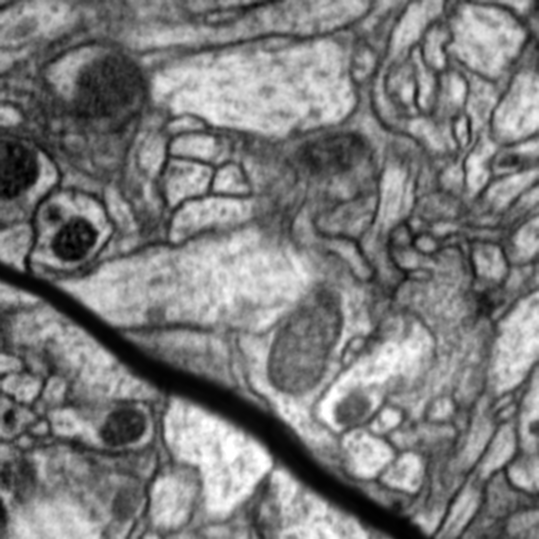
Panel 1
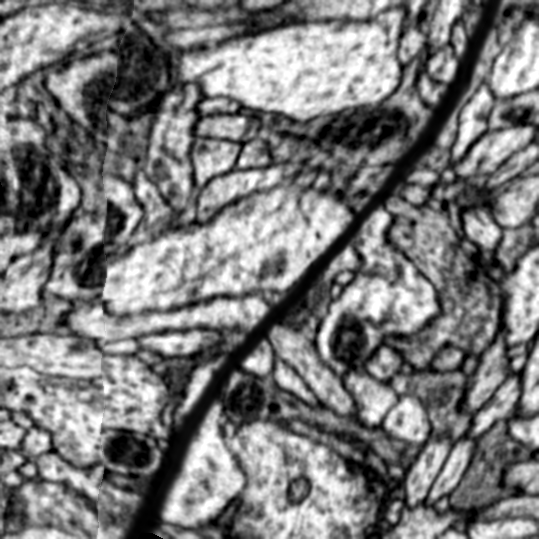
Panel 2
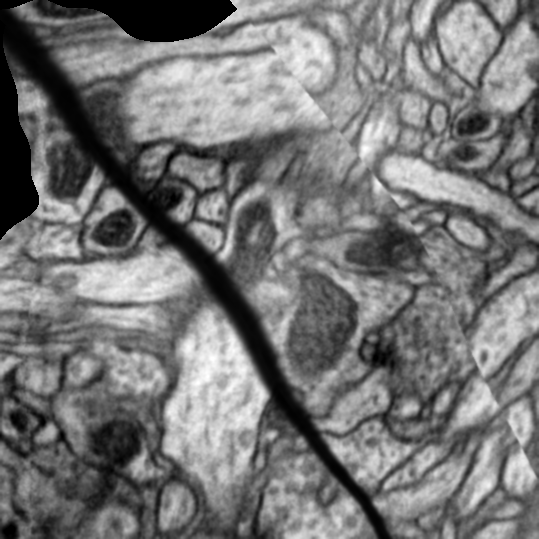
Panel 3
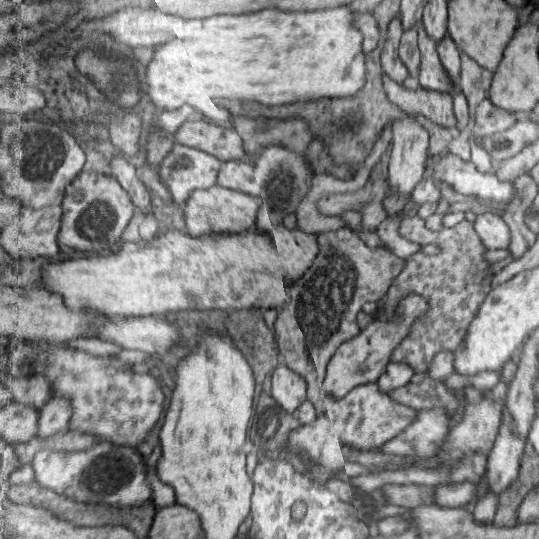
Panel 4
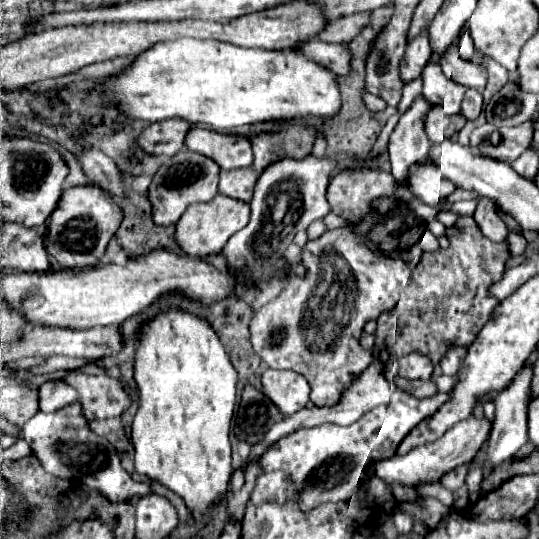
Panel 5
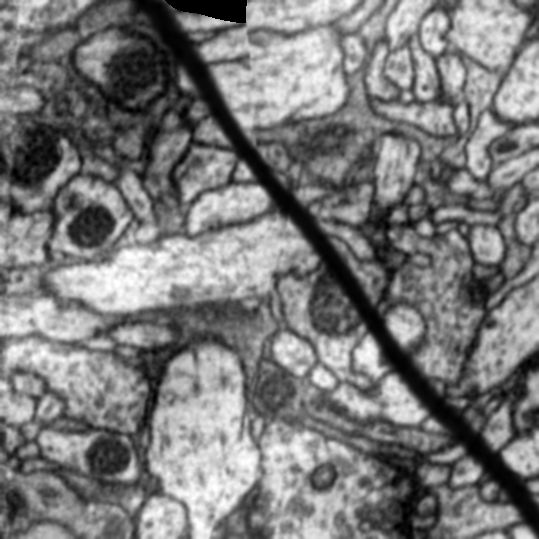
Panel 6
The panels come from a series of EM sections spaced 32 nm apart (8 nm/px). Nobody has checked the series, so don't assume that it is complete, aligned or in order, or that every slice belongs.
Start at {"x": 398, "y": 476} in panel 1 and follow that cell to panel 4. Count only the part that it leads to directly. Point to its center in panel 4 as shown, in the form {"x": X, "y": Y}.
{"x": 422, "y": 441}

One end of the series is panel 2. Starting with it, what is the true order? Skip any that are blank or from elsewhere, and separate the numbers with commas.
2, 1, 6, 4, 3, 5

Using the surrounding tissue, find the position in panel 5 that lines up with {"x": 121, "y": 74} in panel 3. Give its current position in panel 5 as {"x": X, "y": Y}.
{"x": 140, "y": 51}

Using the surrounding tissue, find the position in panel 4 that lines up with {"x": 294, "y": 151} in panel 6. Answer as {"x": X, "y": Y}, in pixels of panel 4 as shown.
{"x": 311, "y": 137}

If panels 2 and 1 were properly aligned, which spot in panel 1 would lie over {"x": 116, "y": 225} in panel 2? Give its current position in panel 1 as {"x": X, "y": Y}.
{"x": 86, "y": 241}

